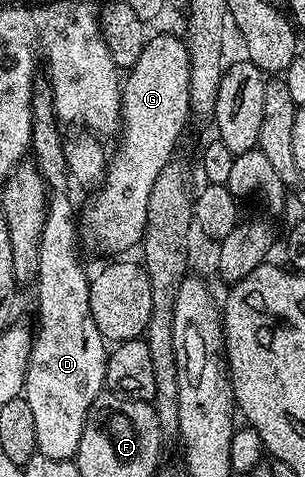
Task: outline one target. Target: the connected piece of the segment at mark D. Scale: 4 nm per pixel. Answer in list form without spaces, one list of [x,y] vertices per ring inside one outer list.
[[[44,78],[32,85],[30,152],[33,157],[36,155],[34,163],[48,187],[48,213],[42,226],[40,265],[34,285],[36,324],[22,395],[30,402],[30,410],[34,410],[37,453],[46,458],[70,460],[75,457],[78,442],[82,442],[88,407],[105,391],[109,349],[90,314],[90,272],[84,269],[80,248],[76,245],[78,216],[72,213],[72,196],[68,193],[70,177],[63,154],[63,135],[56,119],[52,85]]]

